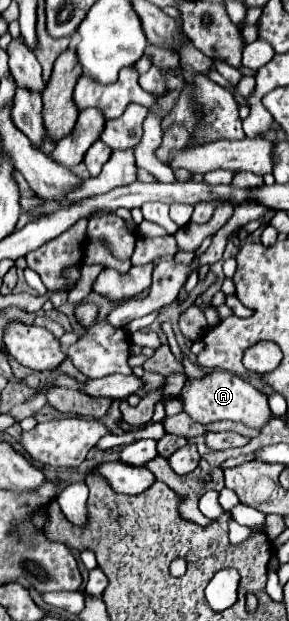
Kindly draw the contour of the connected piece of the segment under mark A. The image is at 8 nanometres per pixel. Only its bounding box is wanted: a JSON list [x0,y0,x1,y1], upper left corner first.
[182,371,272,425]

